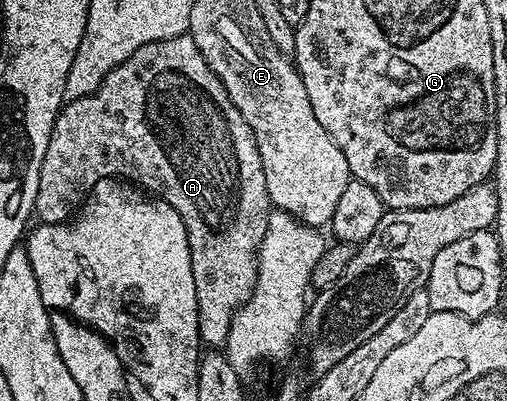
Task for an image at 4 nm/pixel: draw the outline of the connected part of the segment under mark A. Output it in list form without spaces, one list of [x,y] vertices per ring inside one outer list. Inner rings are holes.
[[[189,33],[181,34],[180,36],[172,36],[168,40],[156,40],[152,44],[144,44],[144,48],[136,48],[136,52],[132,52],[132,56],[128,56],[128,60],[124,60],[124,64],[120,64],[116,68],[112,68],[112,72],[108,72],[108,76],[104,76],[104,80],[100,84],[100,88],[96,88],[94,94],[84,96],[80,100],[72,100],[63,105],[62,110],[58,113],[56,124],[52,128],[52,136],[48,140],[48,152],[44,152],[44,160],[40,164],[40,184],[36,192],[36,200],[34,201],[34,214],[37,221],[42,224],[56,224],[57,222],[65,222],[81,207],[85,197],[89,194],[92,187],[102,178],[112,178],[117,176],[119,179],[125,180],[147,192],[151,195],[162,198],[168,204],[172,204],[172,208],[176,208],[176,212],[180,214],[180,220],[184,220],[184,232],[188,232],[188,252],[192,256],[192,280],[196,280],[196,304],[198,305],[198,336],[203,343],[206,342],[207,347],[222,348],[226,345],[226,337],[228,336],[228,328],[234,319],[234,313],[243,306],[252,296],[252,292],[256,288],[256,280],[258,279],[258,249],[264,240],[266,230],[270,226],[270,215],[272,207],[270,197],[268,196],[268,188],[264,184],[264,168],[260,164],[260,152],[256,148],[256,140],[252,136],[252,132],[248,128],[248,124],[244,120],[244,116],[240,116],[240,112],[232,104],[232,100],[226,94],[226,89],[222,86],[222,81],[210,71],[209,64],[204,60],[204,56],[200,52],[200,48],[196,48],[196,44],[191,40]]]

